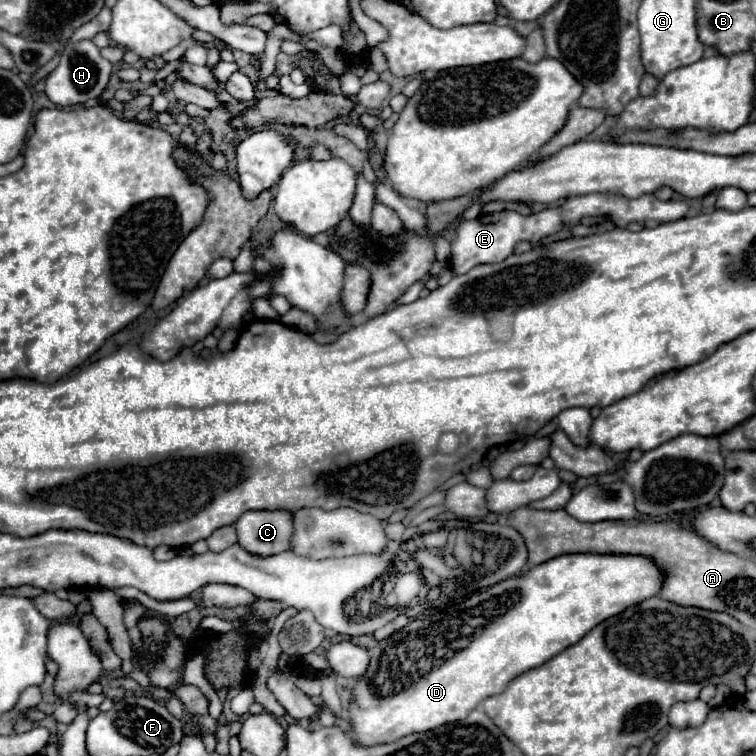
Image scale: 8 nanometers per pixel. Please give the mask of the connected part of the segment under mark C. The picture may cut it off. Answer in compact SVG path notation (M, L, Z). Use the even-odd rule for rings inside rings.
M284 510L246 512L234 524L238 544L256 556L274 556L290 550L292 516Z

